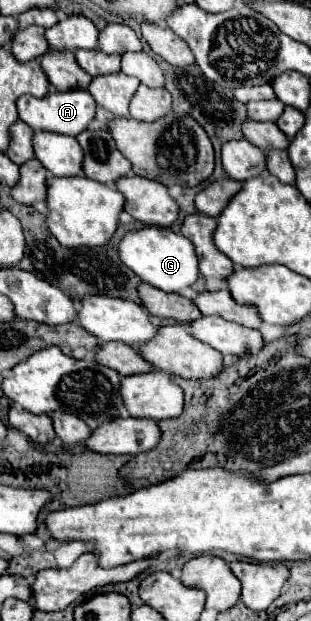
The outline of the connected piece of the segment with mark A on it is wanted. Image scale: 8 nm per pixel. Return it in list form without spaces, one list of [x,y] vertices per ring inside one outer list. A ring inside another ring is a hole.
[[[71,90],[71,92],[51,92],[45,98],[33,98],[33,96],[21,96],[17,100],[19,118],[29,124],[35,132],[57,132],[67,136],[79,136],[83,130],[87,130],[89,122],[95,118],[95,100],[87,90]]]

